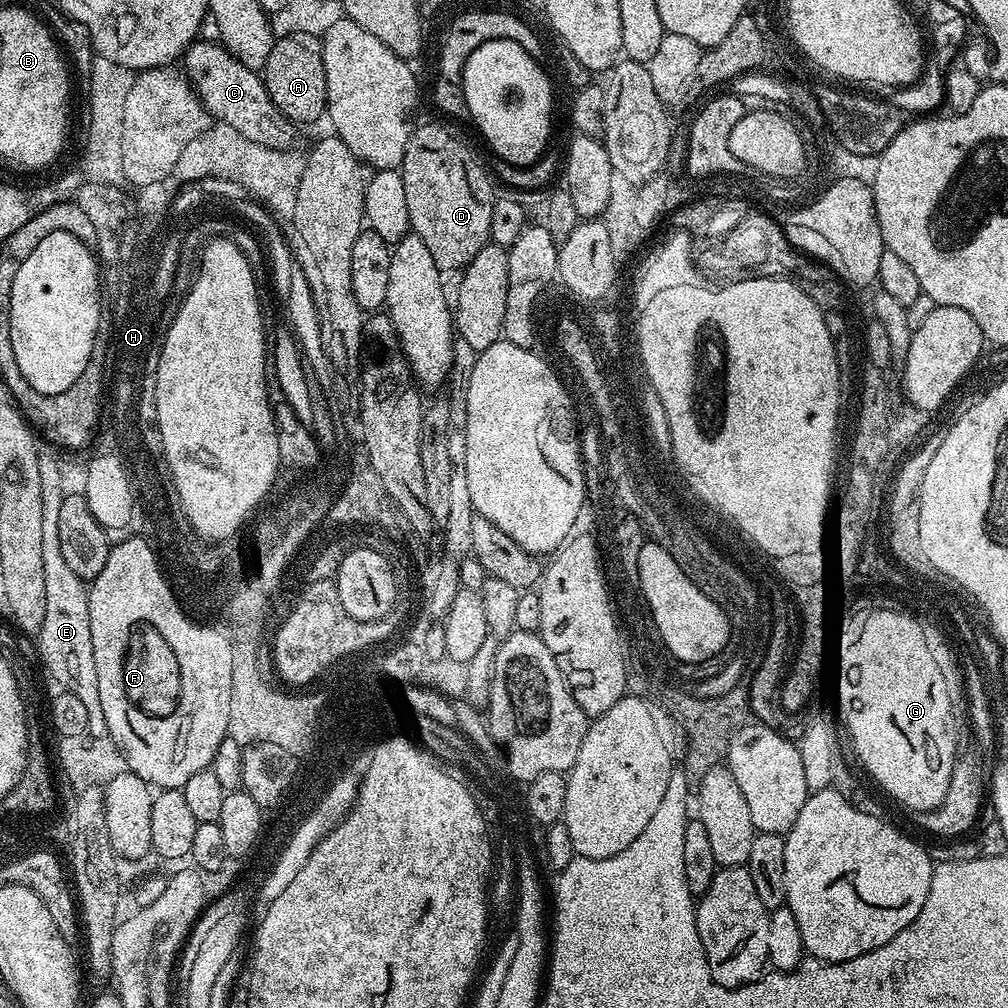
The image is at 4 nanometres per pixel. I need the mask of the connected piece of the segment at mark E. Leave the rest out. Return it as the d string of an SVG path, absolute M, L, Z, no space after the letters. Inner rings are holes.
M55 451L39 453L40 457L40 481L42 482L42 570L46 570L46 618L42 622L42 630L38 633L38 640L40 640L40 660L44 663L44 668L57 680L59 687L65 692L74 694L81 702L83 702L86 709L86 718L88 719L87 733L95 740L102 740L109 737L108 727L106 726L106 714L102 714L102 701L98 699L98 670L94 670L94 642L90 642L90 606L88 605L88 588L85 581L78 578L78 574L74 574L74 570L70 570L70 566L66 566L66 558L62 558L62 546L58 546L58 506L62 506L65 498L65 493L60 492L60 485L62 480L59 476L59 468L62 465L61 461L56 460L57 453Z

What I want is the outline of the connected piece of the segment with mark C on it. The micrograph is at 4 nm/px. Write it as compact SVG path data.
M197 39L189 46L182 57L182 66L190 67L193 75L196 75L196 81L199 81L200 88L204 90L209 107L236 123L236 127L241 128L252 146L264 150L284 146L280 141L280 131L288 122L270 98L263 79L259 75L248 75L245 65L227 48L220 48L216 42L204 39Z

